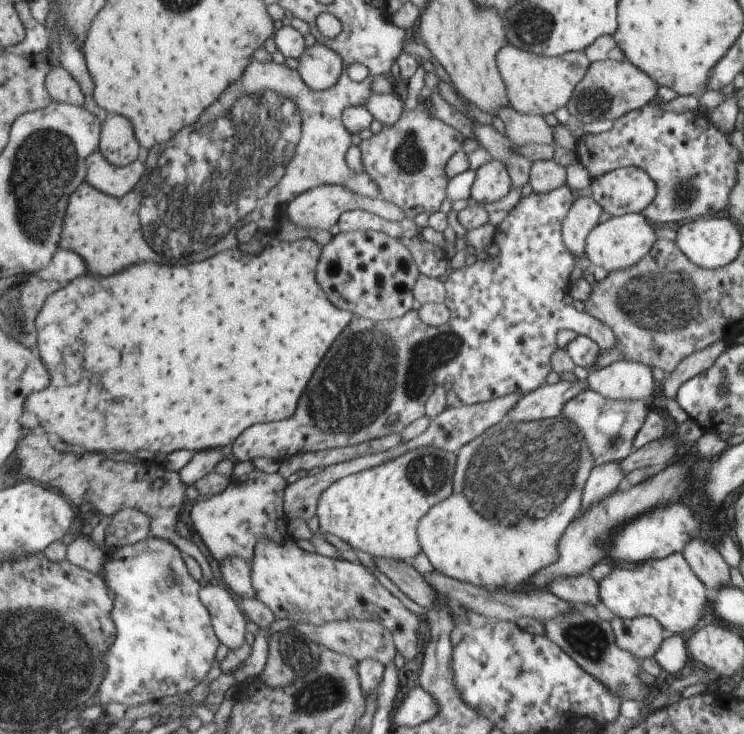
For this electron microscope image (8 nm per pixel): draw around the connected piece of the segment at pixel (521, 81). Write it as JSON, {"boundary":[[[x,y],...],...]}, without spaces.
{"boundary":[[[514,45],[505,46],[500,50],[498,66],[505,80],[509,104],[518,112],[542,117],[567,106],[576,84],[589,70],[586,55],[585,51],[571,51],[560,57],[546,57]]]}

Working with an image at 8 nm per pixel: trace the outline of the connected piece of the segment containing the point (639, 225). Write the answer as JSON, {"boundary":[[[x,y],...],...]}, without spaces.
{"boundary":[[[630,213],[619,217],[604,217],[588,234],[585,244],[585,263],[593,267],[602,266],[609,273],[624,270],[642,261],[656,242],[654,230],[648,226],[646,216],[641,213]]]}

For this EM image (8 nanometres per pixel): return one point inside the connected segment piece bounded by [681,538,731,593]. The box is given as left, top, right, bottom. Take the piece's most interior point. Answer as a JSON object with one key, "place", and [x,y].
{"place":[706,561]}

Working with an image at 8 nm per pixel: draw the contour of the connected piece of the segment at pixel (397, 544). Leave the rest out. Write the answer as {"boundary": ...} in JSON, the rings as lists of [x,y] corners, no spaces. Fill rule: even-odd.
{"boundary":[[[426,446],[408,450],[388,462],[380,462],[370,470],[345,476],[331,484],[320,495],[317,502],[319,529],[322,534],[332,534],[350,544],[354,550],[368,552],[373,558],[388,558],[388,560],[404,560],[411,562],[421,552],[418,542],[417,526],[420,520],[437,505],[452,494],[452,479],[456,456],[448,450]]]}

